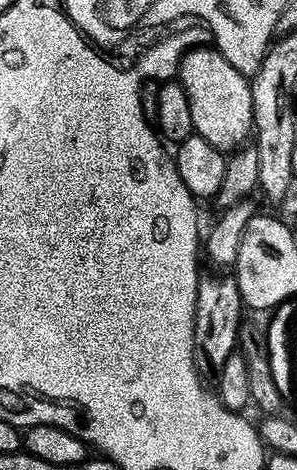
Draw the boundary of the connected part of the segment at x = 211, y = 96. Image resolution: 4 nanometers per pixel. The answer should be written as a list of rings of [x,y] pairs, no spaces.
[[[205,45],[185,52],[179,65],[178,81],[186,89],[186,97],[190,97],[190,117],[194,117],[195,134],[201,135],[220,151],[235,152],[252,131],[252,85],[249,76],[234,69],[215,46]]]

